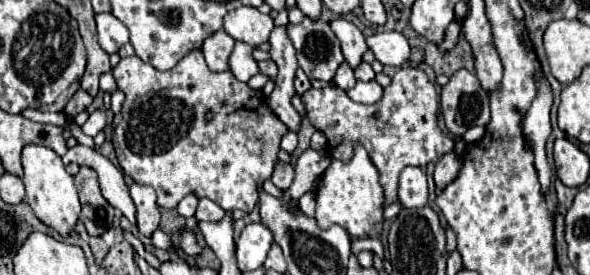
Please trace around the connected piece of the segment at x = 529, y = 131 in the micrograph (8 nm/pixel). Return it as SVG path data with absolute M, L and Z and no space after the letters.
M540 75L538 79L538 97L534 99L532 107L528 109L526 117L524 117L524 135L526 141L530 143L532 151L534 151L534 165L542 183L542 189L550 187L550 165L546 161L546 139L550 135L550 107L552 107L552 89L546 81L544 75Z

